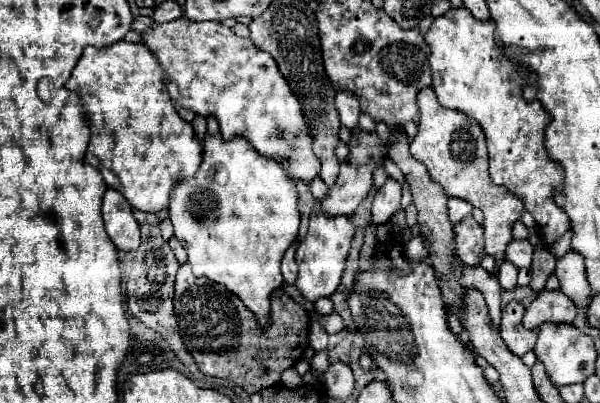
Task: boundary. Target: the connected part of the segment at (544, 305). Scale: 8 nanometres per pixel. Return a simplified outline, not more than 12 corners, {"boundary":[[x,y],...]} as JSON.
{"boundary":[[540,291],[524,327],[572,323],[578,309],[562,291]]}

